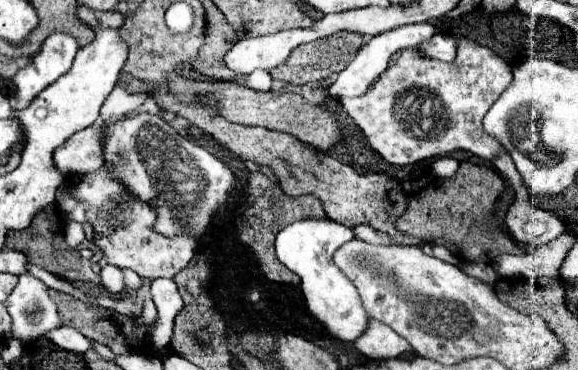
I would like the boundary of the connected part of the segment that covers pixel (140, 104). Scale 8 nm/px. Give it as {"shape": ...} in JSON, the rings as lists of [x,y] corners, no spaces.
{"shape":[[[117,85],[111,95],[107,97],[107,101],[103,103],[100,109],[100,118],[105,123],[117,120],[117,117],[127,117],[127,115],[135,115],[147,111],[149,113],[159,113],[165,120],[170,119],[170,112],[163,111],[160,107],[147,95],[133,95],[131,91],[125,91],[125,85]]]}

